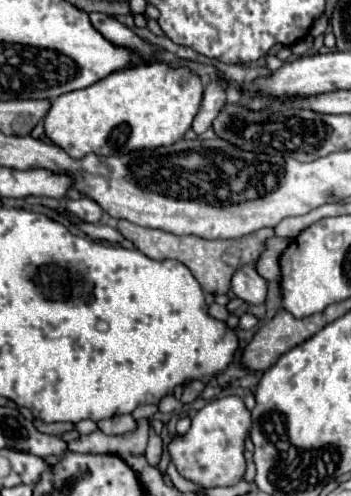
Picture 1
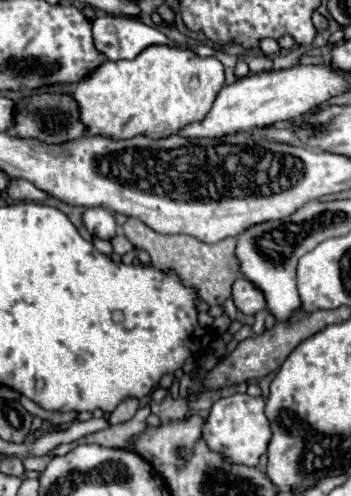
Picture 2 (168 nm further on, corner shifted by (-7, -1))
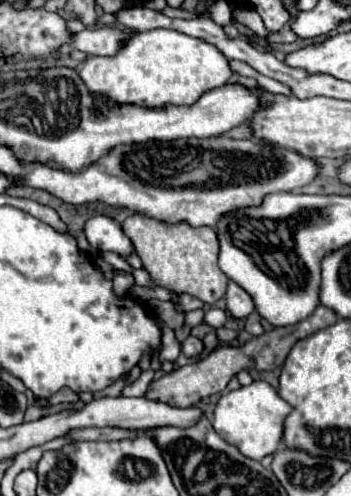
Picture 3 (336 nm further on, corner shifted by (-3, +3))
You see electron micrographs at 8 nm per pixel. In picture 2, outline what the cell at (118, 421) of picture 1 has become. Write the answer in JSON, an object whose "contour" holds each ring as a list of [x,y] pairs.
{"contour":[[[128,398],[126,402],[122,402],[122,404],[120,404],[120,406],[118,406],[118,408],[112,412],[109,422],[112,425],[128,422],[128,420],[132,420],[132,418],[134,418],[136,410],[138,410],[138,400]]]}

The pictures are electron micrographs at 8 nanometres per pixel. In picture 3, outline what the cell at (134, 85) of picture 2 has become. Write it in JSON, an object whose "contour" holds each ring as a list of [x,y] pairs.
{"contour":[[[162,28],[134,32],[114,56],[90,56],[78,72],[88,90],[108,94],[116,102],[136,102],[138,106],[190,106],[204,92],[224,86],[234,74],[228,58],[216,46]]]}

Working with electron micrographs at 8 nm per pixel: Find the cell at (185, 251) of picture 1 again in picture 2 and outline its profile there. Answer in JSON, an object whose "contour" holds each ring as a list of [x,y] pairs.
{"contour":[[[128,218],[122,226],[124,236],[138,248],[146,250],[152,258],[152,264],[158,270],[176,270],[182,278],[182,282],[186,286],[196,286],[198,288],[198,296],[210,304],[224,304],[230,298],[230,290],[234,280],[240,276],[240,260],[234,254],[236,248],[236,238],[224,238],[222,242],[216,244],[204,244],[192,236],[164,236],[154,232],[152,228],[144,226],[144,222],[140,222],[138,218]]]}

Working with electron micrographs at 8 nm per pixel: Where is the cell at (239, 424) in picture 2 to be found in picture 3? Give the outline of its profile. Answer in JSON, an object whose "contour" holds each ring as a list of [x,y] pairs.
{"contour":[[[254,380],[250,386],[232,390],[218,400],[212,426],[216,434],[220,434],[220,438],[236,446],[246,458],[262,460],[264,456],[274,454],[282,444],[284,420],[290,412],[292,412],[292,406],[280,398],[276,388],[272,388],[264,380]]]}

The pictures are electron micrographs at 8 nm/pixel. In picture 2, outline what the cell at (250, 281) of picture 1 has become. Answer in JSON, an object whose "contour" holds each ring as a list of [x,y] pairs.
{"contour":[[[244,276],[234,282],[234,286],[232,286],[232,298],[234,298],[238,310],[248,314],[248,316],[266,308],[266,296],[264,296],[264,292],[258,290]]]}

